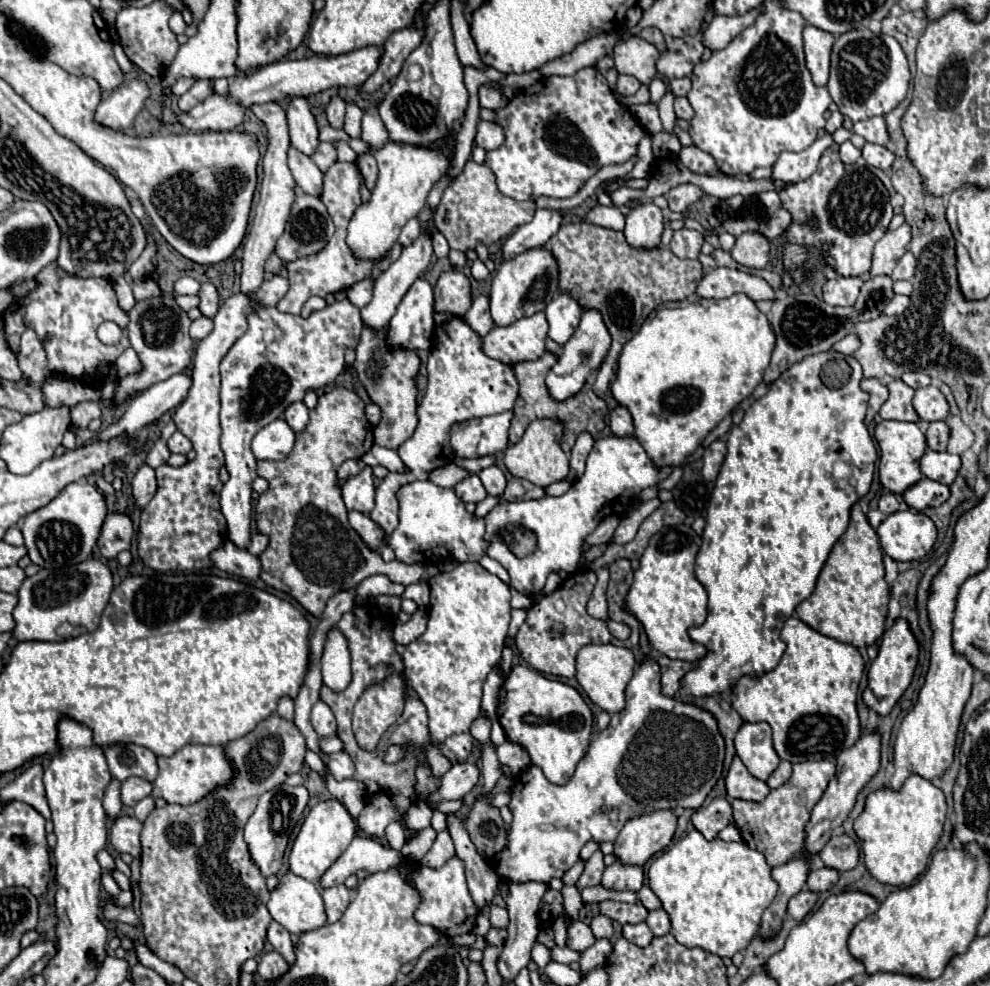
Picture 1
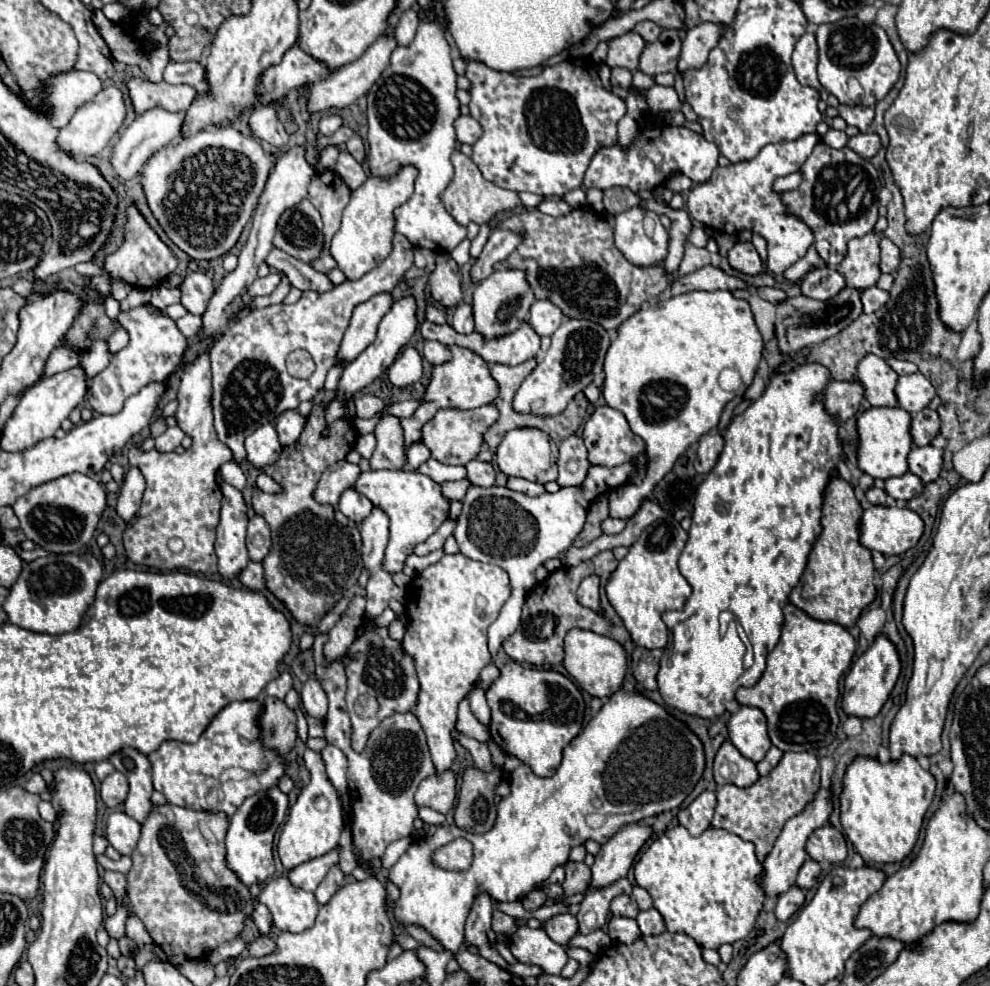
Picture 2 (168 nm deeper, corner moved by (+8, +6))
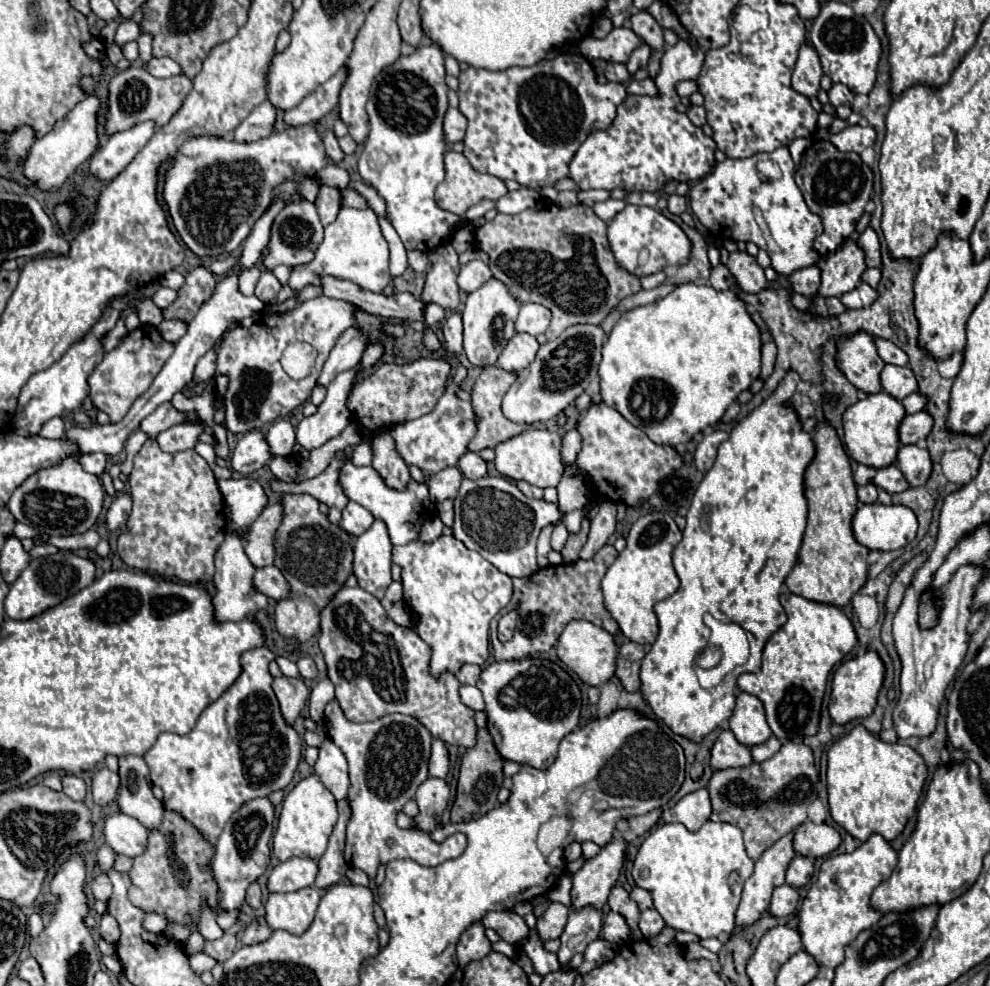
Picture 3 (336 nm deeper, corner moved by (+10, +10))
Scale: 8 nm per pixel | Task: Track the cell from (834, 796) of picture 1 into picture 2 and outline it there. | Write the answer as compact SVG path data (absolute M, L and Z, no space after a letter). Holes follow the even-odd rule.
M820 790L816 794L816 800L806 806L806 810L794 818L790 818L790 822L786 822L784 830L780 832L772 852L766 856L766 860L762 862L762 880L760 880L760 886L762 886L762 892L766 898L772 898L772 896L780 896L784 894L788 888L794 886L794 880L796 880L796 874L802 866L802 862L806 860L806 838L820 826L824 826L824 822L828 820L832 812L832 804L830 804L830 792L828 790Z

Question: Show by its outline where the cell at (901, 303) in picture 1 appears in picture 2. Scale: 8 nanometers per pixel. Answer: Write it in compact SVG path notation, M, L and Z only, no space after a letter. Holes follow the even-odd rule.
M876 286L864 290L864 292L862 292L862 298L860 298L860 300L862 300L862 306L864 306L864 312L866 312L866 314L876 312L878 308L882 308L882 306L886 304L888 296L890 296L888 292L884 292L884 290L876 288Z

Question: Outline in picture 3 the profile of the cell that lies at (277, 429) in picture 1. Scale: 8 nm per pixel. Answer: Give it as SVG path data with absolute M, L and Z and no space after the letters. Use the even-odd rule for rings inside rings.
M250 430L238 440L234 448L232 468L248 476L254 470L260 470L262 466L266 466L272 458L274 454L268 450L268 442L264 442L264 434L260 430Z

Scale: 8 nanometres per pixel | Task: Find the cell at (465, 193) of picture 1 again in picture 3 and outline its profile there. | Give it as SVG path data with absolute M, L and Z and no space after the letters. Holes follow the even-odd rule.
M448 150L444 154L444 164L446 164L446 178L444 182L436 188L436 204L442 208L442 210L448 210L456 216L464 216L466 210L478 202L482 202L484 198L488 200L500 200L502 196L508 194L508 188L506 184L496 178L496 176L490 176L490 174L480 174L476 172L468 158L464 158L464 154L458 154L454 150Z

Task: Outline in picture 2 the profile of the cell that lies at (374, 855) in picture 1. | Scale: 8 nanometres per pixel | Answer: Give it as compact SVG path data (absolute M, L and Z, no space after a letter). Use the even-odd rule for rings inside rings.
M332 850L320 858L314 858L314 860L308 860L304 864L294 866L292 870L288 870L286 876L288 876L290 884L294 884L296 888L316 890L316 886L324 880L330 866L334 866L336 862L338 862L338 850Z

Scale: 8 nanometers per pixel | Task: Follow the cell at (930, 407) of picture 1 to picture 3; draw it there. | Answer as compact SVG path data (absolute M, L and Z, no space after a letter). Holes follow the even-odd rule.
M886 364L884 370L882 370L882 374L880 374L880 380L882 380L884 392L888 392L890 396L894 396L896 400L904 400L912 392L918 392L916 376L912 374L912 370L908 366Z

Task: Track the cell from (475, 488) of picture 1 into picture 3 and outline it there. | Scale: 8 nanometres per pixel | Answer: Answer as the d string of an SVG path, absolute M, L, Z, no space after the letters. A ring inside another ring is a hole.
M444 468L428 480L428 490L432 502L444 502L448 498L456 498L462 482L462 472L458 468Z

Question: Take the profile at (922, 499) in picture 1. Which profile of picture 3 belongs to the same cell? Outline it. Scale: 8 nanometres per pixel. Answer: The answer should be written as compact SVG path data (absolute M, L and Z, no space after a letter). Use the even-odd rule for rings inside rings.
M888 466L888 468L880 468L878 474L874 476L874 484L884 488L890 494L896 494L900 490L908 490L908 480L904 478L904 474L900 472L898 466Z

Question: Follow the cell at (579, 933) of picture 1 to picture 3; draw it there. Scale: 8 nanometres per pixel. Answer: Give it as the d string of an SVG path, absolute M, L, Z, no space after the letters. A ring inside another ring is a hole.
M550 902L550 906L544 910L544 914L538 918L536 930L542 940L552 940L558 938L566 926L570 910L558 902Z

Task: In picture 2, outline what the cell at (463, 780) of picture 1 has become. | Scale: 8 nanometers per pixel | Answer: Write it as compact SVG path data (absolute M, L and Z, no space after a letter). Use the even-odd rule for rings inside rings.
M446 770L442 774L434 774L426 780L420 782L416 794L414 794L416 804L422 808L432 808L436 812L446 814L456 800L456 776L454 772Z

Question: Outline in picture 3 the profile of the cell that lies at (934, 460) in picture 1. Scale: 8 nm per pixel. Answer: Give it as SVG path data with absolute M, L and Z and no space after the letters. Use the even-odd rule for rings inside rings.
M918 444L900 446L898 468L910 486L922 486L928 480L928 474L932 474L932 460L928 458L928 450L920 448Z

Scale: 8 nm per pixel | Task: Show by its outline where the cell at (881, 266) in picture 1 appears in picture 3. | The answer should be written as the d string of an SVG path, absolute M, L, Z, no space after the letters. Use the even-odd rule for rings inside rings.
M846 240L842 248L824 262L818 294L840 298L848 290L860 286L866 268L868 266L864 262L864 250L860 250L856 240Z

